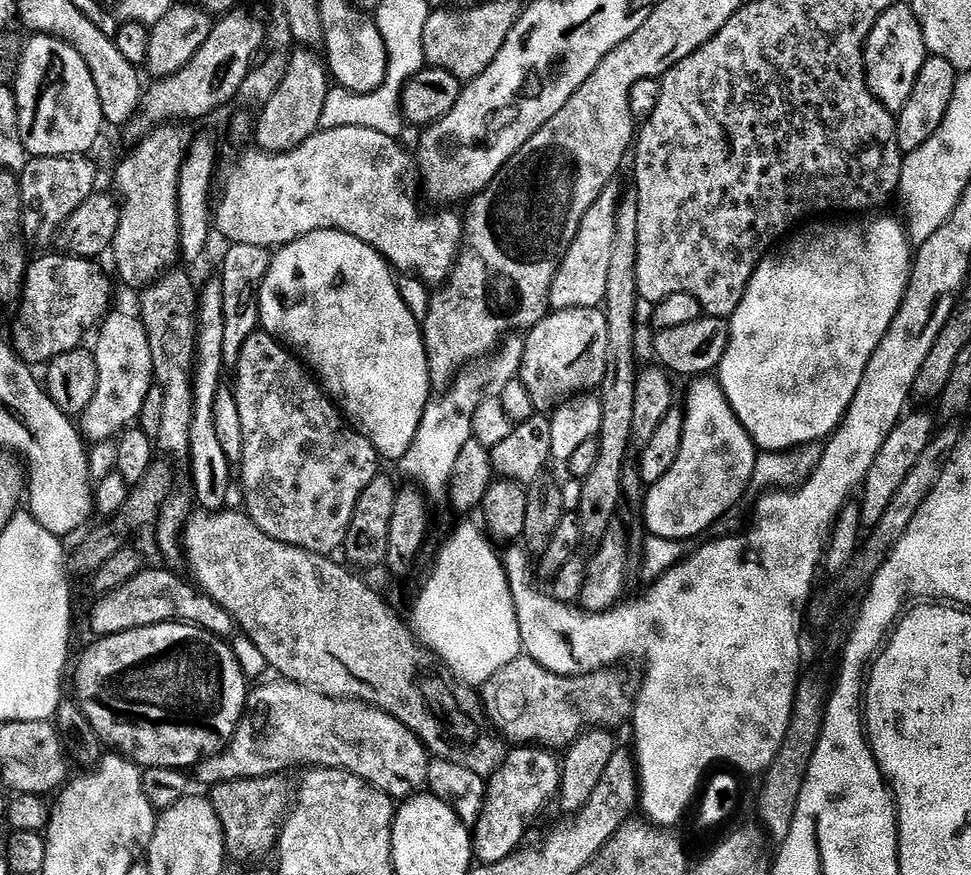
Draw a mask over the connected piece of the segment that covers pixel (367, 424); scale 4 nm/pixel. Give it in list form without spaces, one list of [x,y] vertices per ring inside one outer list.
[[[334,228],[322,230],[321,232],[308,232],[305,237],[290,242],[271,257],[269,270],[265,274],[263,284],[260,285],[258,291],[260,305],[259,327],[268,335],[275,336],[277,340],[291,346],[303,357],[307,367],[315,373],[319,383],[331,393],[345,417],[375,446],[376,451],[380,453],[385,461],[394,460],[394,462],[400,462],[407,451],[410,450],[415,435],[418,434],[419,423],[422,422],[429,393],[432,391],[432,380],[428,377],[428,355],[424,349],[424,334],[421,325],[418,323],[417,317],[416,320],[412,317],[412,312],[408,309],[403,294],[396,289],[396,280],[392,275],[394,275],[394,272],[388,261],[366,242],[362,242],[345,232],[338,232]]]

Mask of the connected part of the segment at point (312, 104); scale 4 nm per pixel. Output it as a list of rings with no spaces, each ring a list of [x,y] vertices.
[[[298,48],[289,57],[288,70],[282,84],[261,109],[260,120],[254,128],[255,144],[265,153],[287,153],[303,147],[304,143],[321,127],[321,116],[327,94],[330,89],[330,78],[325,63],[308,48]]]

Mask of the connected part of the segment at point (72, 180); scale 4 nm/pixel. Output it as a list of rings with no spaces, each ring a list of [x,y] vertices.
[[[37,156],[29,159],[28,164],[18,174],[20,197],[24,207],[24,239],[44,248],[60,232],[60,227],[71,221],[73,214],[83,204],[88,204],[88,195],[96,184],[96,168],[84,156]]]

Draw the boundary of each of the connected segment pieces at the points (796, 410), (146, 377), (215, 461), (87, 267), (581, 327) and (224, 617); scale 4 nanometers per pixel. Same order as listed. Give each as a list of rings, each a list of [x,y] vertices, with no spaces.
[[[879,216],[872,218],[877,220],[872,220],[869,224],[828,224],[825,228],[802,233],[777,260],[766,258],[760,263],[750,278],[748,289],[738,310],[730,318],[732,341],[728,344],[728,350],[720,363],[718,378],[732,403],[733,410],[736,411],[745,428],[750,431],[757,447],[764,452],[766,450],[787,454],[792,449],[803,449],[803,444],[812,444],[815,440],[820,442],[828,440],[839,425],[844,423],[848,408],[854,402],[860,383],[864,380],[864,371],[867,370],[868,363],[871,362],[872,356],[878,350],[882,338],[890,330],[902,306],[908,289],[908,280],[912,277],[914,248],[911,248],[913,245],[910,243],[907,227],[901,221],[899,224],[892,216]]]
[[[109,313],[101,323],[99,332],[96,352],[94,351],[99,388],[95,391],[94,401],[78,420],[82,436],[90,442],[104,442],[112,436],[117,437],[135,423],[139,419],[142,402],[155,383],[149,338],[139,317],[133,313]]]
[[[214,278],[198,292],[198,327],[196,329],[196,371],[192,378],[194,390],[194,422],[190,436],[190,461],[194,500],[203,511],[218,513],[228,500],[228,471],[230,465],[222,445],[218,442],[218,430],[214,430],[214,402],[222,386],[220,375],[226,372],[223,360],[223,286]]]
[[[44,256],[41,260],[33,259],[28,265],[28,272],[24,275],[24,289],[20,291],[20,298],[18,301],[18,309],[20,308],[20,313],[16,316],[16,325],[10,328],[10,339],[12,344],[15,345],[16,353],[31,366],[38,366],[38,364],[44,364],[47,360],[52,360],[55,356],[64,356],[67,352],[72,352],[80,343],[84,340],[84,335],[87,334],[88,328],[95,329],[97,327],[98,321],[109,311],[108,307],[108,295],[111,294],[112,288],[108,285],[108,280],[104,276],[99,276],[96,273],[96,264],[93,263],[91,259],[81,259],[81,258],[71,258],[72,260],[67,260],[64,256]]]
[[[568,308],[553,311],[544,317],[535,328],[527,333],[528,345],[523,345],[523,359],[520,361],[518,379],[529,392],[529,398],[535,411],[548,414],[559,409],[563,400],[571,398],[575,392],[588,394],[591,388],[599,389],[609,373],[610,330],[607,326],[607,314],[600,308]]]
[[[145,567],[125,585],[118,586],[112,592],[105,592],[99,597],[100,601],[92,608],[92,628],[96,631],[95,635],[113,636],[126,630],[138,630],[155,624],[198,622],[199,627],[213,632],[218,637],[231,637],[232,628],[234,630],[231,613],[218,602],[211,600],[203,591],[197,590],[192,584],[191,586],[186,581],[179,580],[172,572]]]

